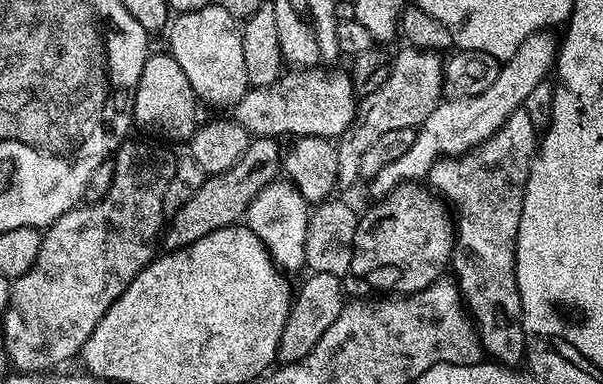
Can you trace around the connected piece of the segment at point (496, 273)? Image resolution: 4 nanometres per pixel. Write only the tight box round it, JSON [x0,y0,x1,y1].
[428,109,536,368]

